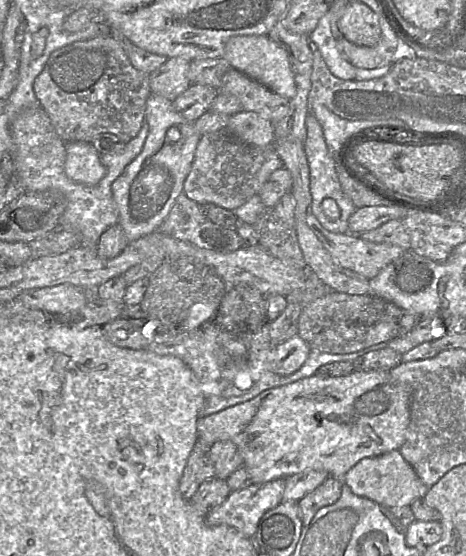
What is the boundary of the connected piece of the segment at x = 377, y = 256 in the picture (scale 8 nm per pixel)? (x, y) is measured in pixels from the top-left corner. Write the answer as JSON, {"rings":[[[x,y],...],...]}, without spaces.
{"rings":[[[311,212],[306,223],[339,265],[367,279],[375,277],[405,251],[398,245],[365,240],[360,234],[330,232]]]}

